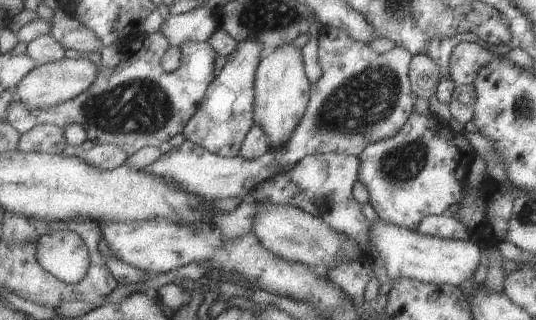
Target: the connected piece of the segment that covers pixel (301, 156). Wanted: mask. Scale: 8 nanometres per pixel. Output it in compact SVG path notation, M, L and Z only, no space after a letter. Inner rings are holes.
M322 25L319 43L320 66L324 75L320 81L313 85L309 111L287 145L273 149L266 156L250 161L250 159L243 156L226 158L205 149L194 141L187 140L181 146L176 146L162 155L158 161L146 167L145 171L183 184L189 192L205 196L211 202L231 197L244 199L258 185L286 173L289 169L288 165L301 163L309 156L335 152L359 157L360 153L363 153L368 145L396 136L415 111L414 105L417 100L417 96L411 89L410 68L413 57L411 51L405 47L397 46L390 49L390 51L379 54L371 49L370 44L351 39L346 29L339 29L333 26L324 27Z

